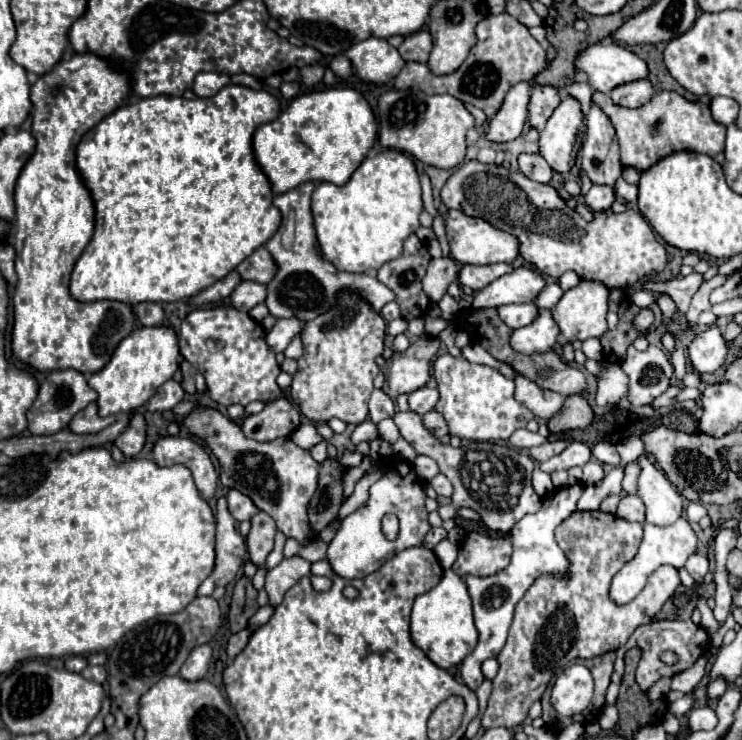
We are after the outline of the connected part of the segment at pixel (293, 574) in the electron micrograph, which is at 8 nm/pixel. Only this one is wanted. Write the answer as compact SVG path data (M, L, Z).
M298 555L285 558L275 568L268 570L264 588L270 596L270 606L276 608L282 602L286 590L306 575L310 576L310 562L302 560Z

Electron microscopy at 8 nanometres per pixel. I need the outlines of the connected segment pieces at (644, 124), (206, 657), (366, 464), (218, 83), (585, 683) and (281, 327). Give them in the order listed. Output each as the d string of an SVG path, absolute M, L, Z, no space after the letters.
M594 92L592 102L602 108L616 130L622 164L636 168L638 172L648 170L658 160L680 150L700 152L708 156L716 156L724 150L726 128L712 120L710 108L700 102L688 102L676 92L658 92L648 104L640 108L622 108L614 104L612 98L604 92Z
M208 644L204 646L198 646L190 652L188 660L184 662L182 670L180 670L180 678L188 680L188 682L196 682L196 680L202 680L208 672L208 662L212 658L212 648Z
M366 458L360 466L352 466L352 468L346 468L346 472L342 474L342 486L344 486L344 498L348 498L352 492L354 492L354 486L356 482L368 474L368 470L372 468L372 460Z
M200 72L194 78L194 92L200 98L208 98L214 96L222 86L230 84L230 76L228 74L218 74L218 72Z
M572 664L556 678L550 694L554 710L562 716L574 716L588 708L594 692L594 680L584 664Z
M280 318L274 328L266 334L266 344L268 348L278 354L284 352L284 348L288 346L288 342L294 338L294 334L298 334L302 330L302 324L296 318Z

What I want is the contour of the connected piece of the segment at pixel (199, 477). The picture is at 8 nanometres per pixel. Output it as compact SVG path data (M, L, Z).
M164 436L152 448L152 460L156 466L170 466L170 464L184 464L190 468L196 488L204 500L210 500L216 490L218 474L210 456L190 438L180 436Z

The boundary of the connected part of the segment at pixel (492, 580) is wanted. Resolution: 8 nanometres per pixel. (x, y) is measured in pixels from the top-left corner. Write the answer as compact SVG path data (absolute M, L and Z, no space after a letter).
M574 484L570 488L562 488L562 490L546 496L544 502L542 502L542 508L538 512L526 514L510 530L512 558L510 558L510 564L502 572L498 572L494 576L486 576L486 578L474 578L474 576L464 578L466 586L468 586L468 594L472 598L474 624L476 624L476 630L478 630L478 644L464 658L464 662L460 666L462 680L470 690L476 690L484 682L482 662L488 660L488 658L496 658L498 652L504 648L506 636L508 636L508 628L510 628L510 622L512 622L512 614L514 614L514 606L524 596L524 592L530 588L530 584L542 574L558 574L558 576L562 576L568 570L566 556L562 554L560 546L554 540L554 530L572 512L576 512L576 502L578 502L582 490L584 490L582 484Z

